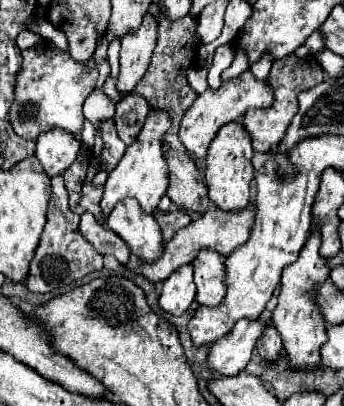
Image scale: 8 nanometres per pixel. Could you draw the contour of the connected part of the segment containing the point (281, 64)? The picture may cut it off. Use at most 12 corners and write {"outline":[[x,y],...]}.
{"outline":[[314,57],[278,59],[268,75],[274,103],[246,111],[254,151],[282,141],[298,93],[322,83]]}

